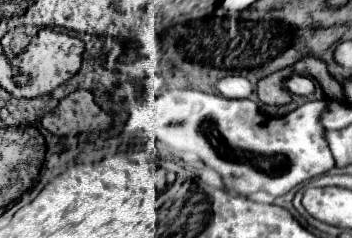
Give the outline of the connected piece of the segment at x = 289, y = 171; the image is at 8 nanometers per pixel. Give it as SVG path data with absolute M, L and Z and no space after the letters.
M184 90L180 126L174 128L174 122L170 122L170 128L162 128L158 134L166 136L166 140L174 140L178 148L198 154L206 166L222 176L226 190L232 194L250 196L254 192L268 192L272 196L284 196L300 182L336 166L322 138L324 128L318 122L322 106L322 100L316 100L298 106L282 118L270 120L252 100L228 100L198 90Z

